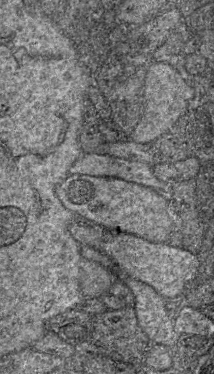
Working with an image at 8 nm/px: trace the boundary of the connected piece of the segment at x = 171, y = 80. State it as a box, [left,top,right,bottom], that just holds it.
[129,60,194,143]

